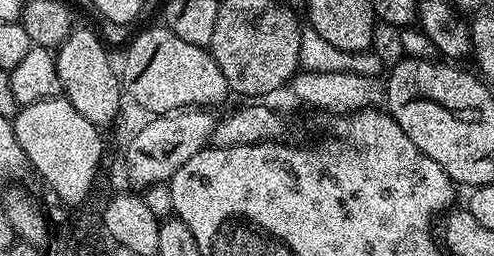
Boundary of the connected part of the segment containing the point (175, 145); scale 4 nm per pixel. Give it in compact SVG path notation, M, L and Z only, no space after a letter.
M186 109L153 117L148 125L140 130L140 134L123 148L125 171L129 174L130 181L137 189L144 189L156 183L168 183L179 165L183 165L183 161L191 161L195 153L210 146L209 138L216 124L214 112L209 109Z

